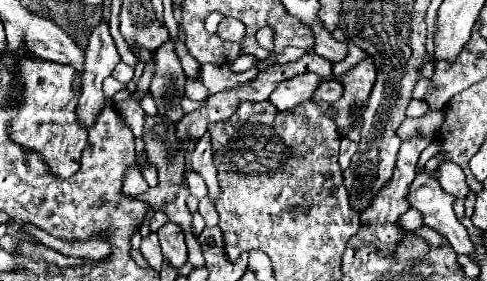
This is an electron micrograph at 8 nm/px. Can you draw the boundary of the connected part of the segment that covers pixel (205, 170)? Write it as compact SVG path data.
M209 132L197 142L195 150L191 152L191 168L203 176L207 188L209 188L209 198L215 200L219 194L219 184L217 184L217 170L213 166L213 152L211 152L211 136Z

